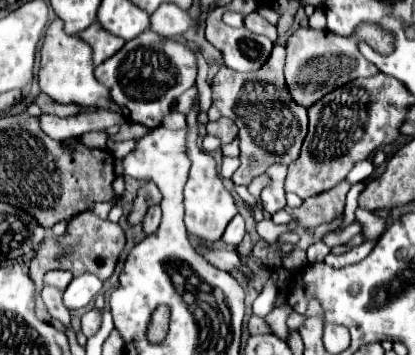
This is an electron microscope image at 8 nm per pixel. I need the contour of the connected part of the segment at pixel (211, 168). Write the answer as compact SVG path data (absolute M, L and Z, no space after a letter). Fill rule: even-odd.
M194 107L186 113L186 122L189 128L187 155L191 160L191 167L188 183L184 187L184 207L186 207L184 223L186 223L186 229L188 229L190 235L200 237L204 241L218 241L222 237L226 225L230 223L230 219L238 213L236 199L224 187L224 183L222 183L222 179L220 179L220 175L218 174L216 161L209 154L202 151L196 143L198 127L196 127L196 109Z

